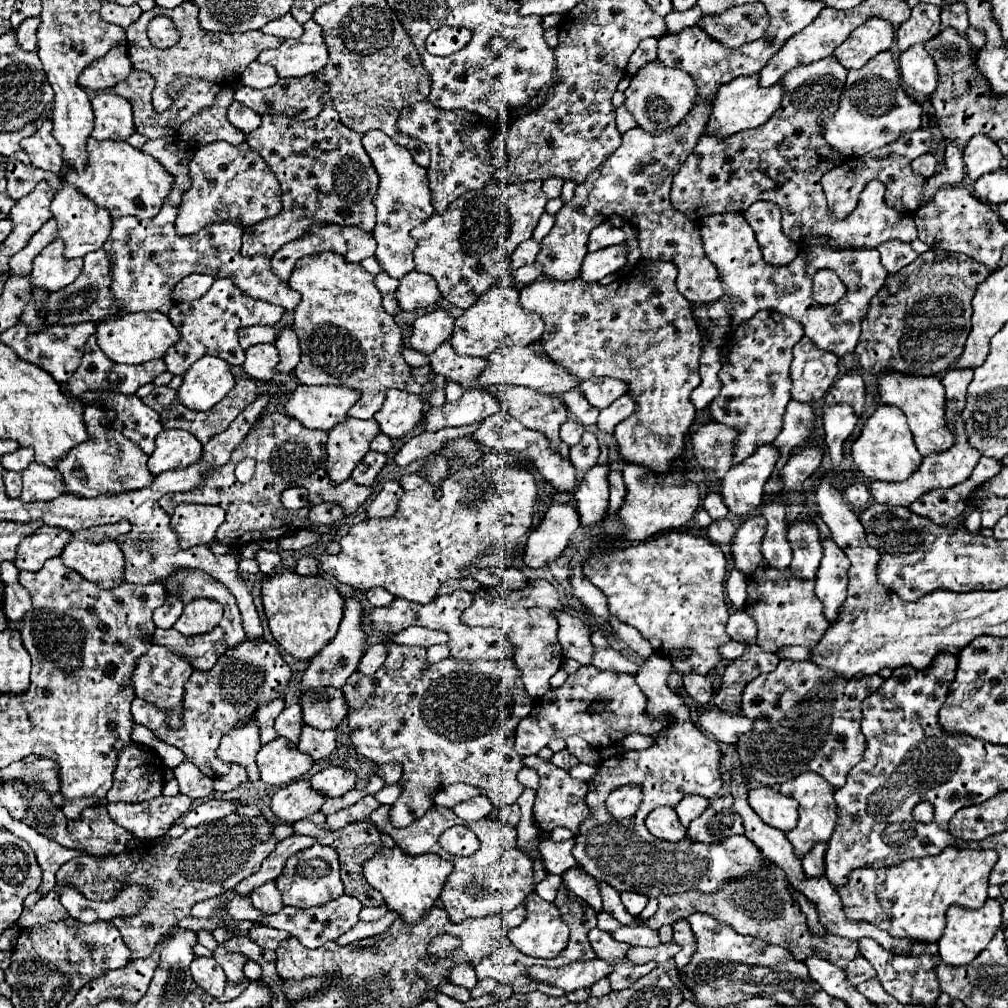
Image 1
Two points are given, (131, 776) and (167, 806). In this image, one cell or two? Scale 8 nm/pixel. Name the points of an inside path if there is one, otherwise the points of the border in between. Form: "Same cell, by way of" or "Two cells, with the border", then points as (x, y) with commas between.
Two cells, with the border (109, 802), (124, 802), (136, 804), (142, 803), (142, 801), (151, 801), (156, 797), (163, 796)

